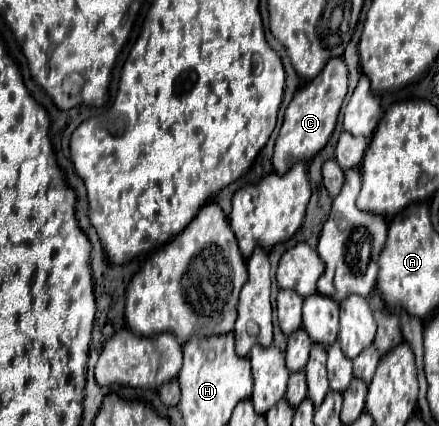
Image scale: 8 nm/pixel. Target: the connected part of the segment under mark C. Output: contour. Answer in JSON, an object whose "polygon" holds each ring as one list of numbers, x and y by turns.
{"polygon":[[330,59,330,63,326,63,326,67,322,69,322,73,312,79,310,83,306,83,302,89,298,89,298,93,294,95,294,99,290,101,286,113,284,113,284,123,280,127,278,139,276,139,276,147,274,147,274,171,278,175,284,175,294,163,308,163,312,161,312,157,324,149,324,145,328,143,336,121,338,121,338,113,342,107,342,101,346,97,348,91,348,71,346,71,346,63,342,59]]}

